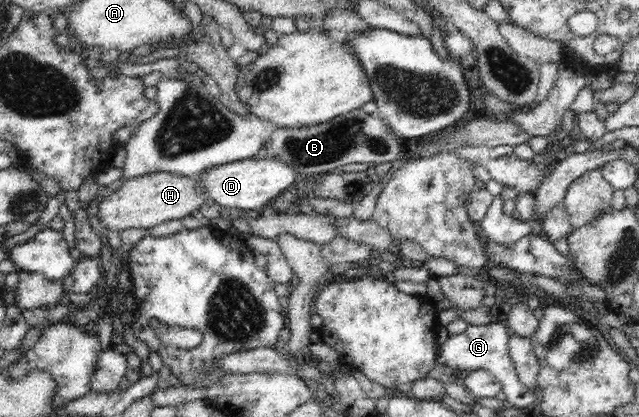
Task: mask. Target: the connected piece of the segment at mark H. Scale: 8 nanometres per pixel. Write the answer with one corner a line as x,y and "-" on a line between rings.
152,173
123,180
123,185
97,205
97,219
111,231
147,229
159,223
180,220
189,212
199,210
204,204
205,190
197,176
187,177
176,173

